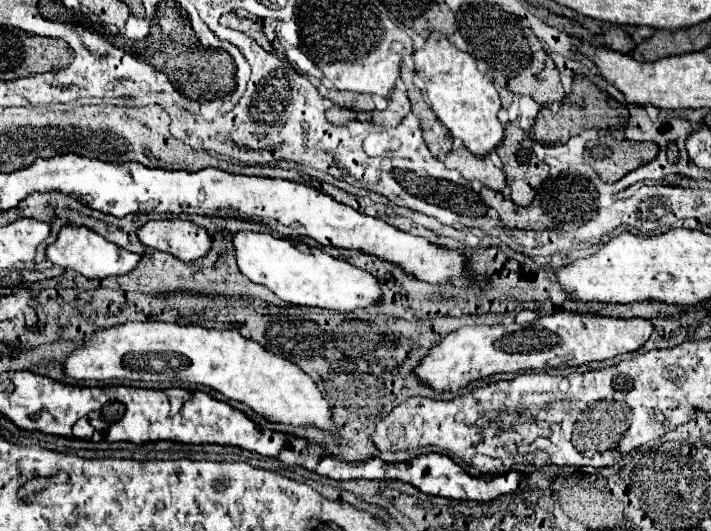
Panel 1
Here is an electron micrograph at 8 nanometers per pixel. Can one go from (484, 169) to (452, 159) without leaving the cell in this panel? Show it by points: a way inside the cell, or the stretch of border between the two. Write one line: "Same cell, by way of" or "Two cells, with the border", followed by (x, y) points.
Same cell, by way of (468, 165)

